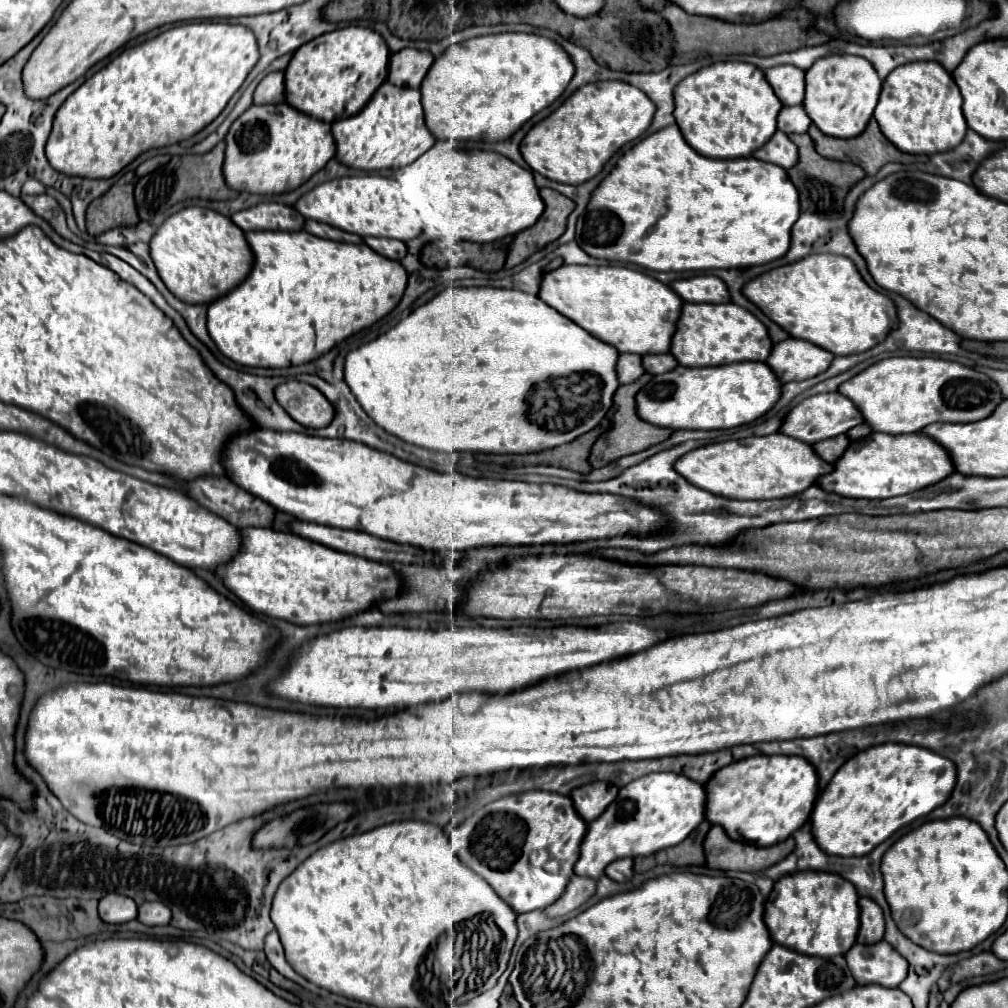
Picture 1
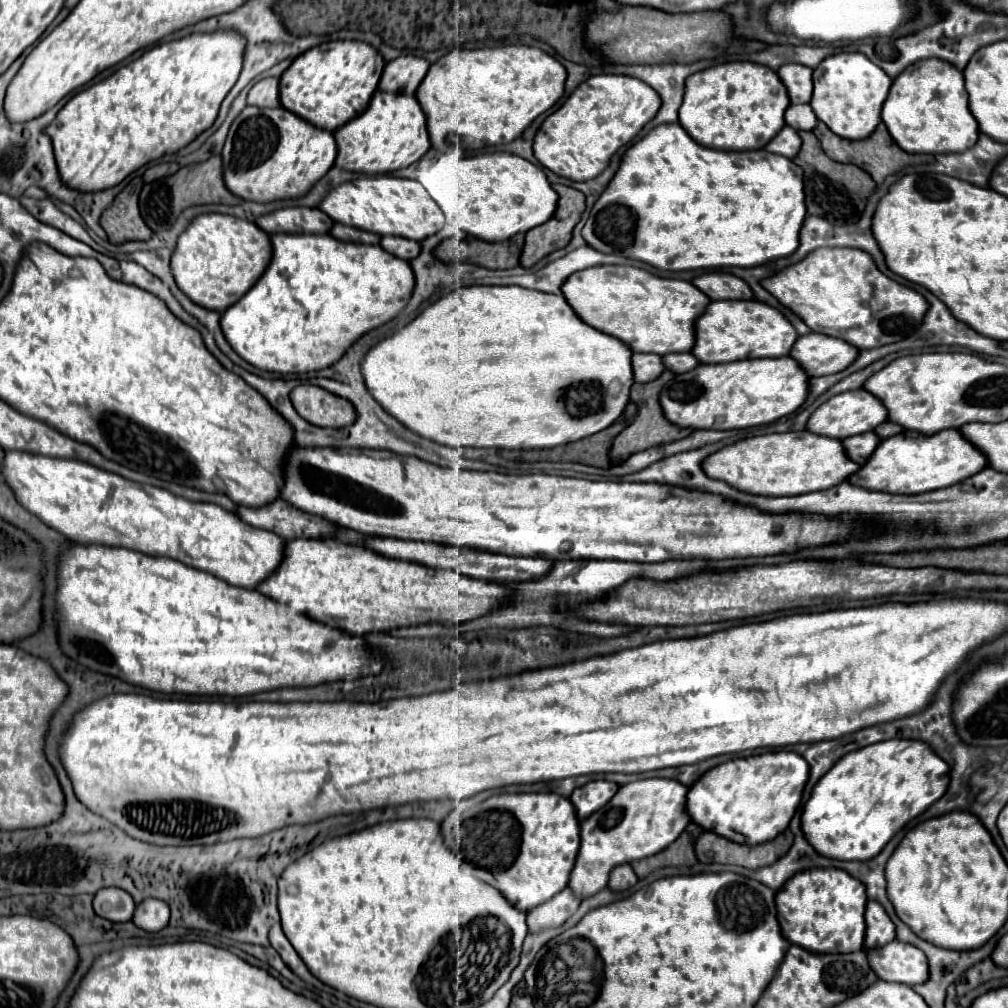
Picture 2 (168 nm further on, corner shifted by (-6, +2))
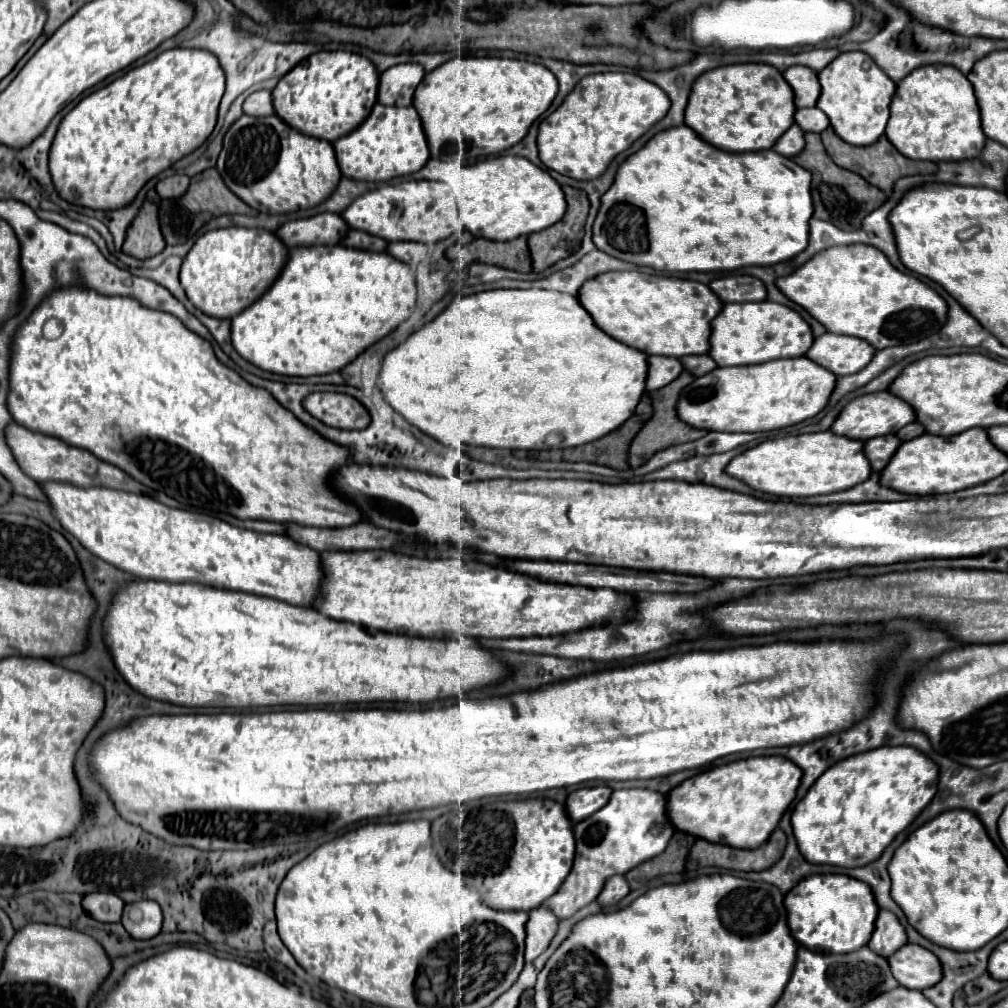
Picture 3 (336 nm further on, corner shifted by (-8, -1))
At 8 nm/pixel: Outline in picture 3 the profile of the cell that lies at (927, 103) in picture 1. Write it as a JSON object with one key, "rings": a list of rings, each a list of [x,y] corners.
{"rings":[[[920,66],[898,82],[890,102],[890,120],[886,126],[888,140],[896,150],[912,160],[958,162],[974,158],[984,146],[980,108],[972,84],[954,66]]]}

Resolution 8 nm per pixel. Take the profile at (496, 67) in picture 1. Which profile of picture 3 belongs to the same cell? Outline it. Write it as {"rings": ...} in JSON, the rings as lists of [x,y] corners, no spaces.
{"rings":[[[458,55],[424,76],[424,82],[420,82],[420,86],[416,88],[414,106],[420,114],[432,158],[474,160],[478,156],[498,154],[524,140],[532,122],[550,108],[556,94],[558,94],[558,80],[542,64],[512,58],[490,58],[490,56],[476,58],[471,55]]]}

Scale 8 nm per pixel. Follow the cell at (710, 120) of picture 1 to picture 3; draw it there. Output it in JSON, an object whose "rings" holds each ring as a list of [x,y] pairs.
{"rings":[[[730,64],[696,78],[684,124],[702,140],[726,152],[756,152],[776,144],[780,134],[794,124],[794,94],[784,76],[768,64]]]}

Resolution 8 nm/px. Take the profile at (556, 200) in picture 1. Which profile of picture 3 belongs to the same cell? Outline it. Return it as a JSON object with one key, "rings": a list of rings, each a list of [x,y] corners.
{"rings":[[[564,186],[562,190],[564,190],[566,202],[568,202],[568,210],[566,210],[564,218],[560,222],[556,222],[554,226],[550,226],[546,230],[540,230],[540,232],[534,232],[534,234],[528,236],[528,248],[530,248],[532,270],[534,272],[546,270],[554,262],[570,256],[572,252],[576,252],[580,248],[580,242],[582,242],[582,236],[584,236],[584,222],[586,222],[586,214],[588,214],[590,202],[588,202],[588,196],[586,196],[584,190],[570,188],[570,186]]]}

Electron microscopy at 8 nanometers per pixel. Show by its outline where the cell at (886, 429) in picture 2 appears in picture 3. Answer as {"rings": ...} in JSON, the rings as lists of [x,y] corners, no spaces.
{"rings":[[[910,422],[908,426],[904,426],[902,430],[898,430],[896,432],[896,436],[904,442],[904,440],[912,440],[912,438],[916,438],[916,436],[920,436],[920,434],[924,434],[924,426],[920,426],[918,422]]]}

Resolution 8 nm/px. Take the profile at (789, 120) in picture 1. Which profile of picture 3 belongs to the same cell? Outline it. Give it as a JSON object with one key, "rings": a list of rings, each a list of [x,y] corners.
{"rings":[[[800,108],[794,114],[794,122],[804,130],[804,132],[822,132],[828,128],[828,118],[822,110],[814,108]]]}

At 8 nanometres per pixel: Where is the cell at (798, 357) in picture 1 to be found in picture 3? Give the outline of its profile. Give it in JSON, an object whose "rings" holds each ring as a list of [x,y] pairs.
{"rings":[[[826,332],[814,340],[806,356],[812,362],[824,366],[828,372],[836,376],[846,376],[862,370],[872,360],[874,348],[868,342],[858,340],[854,336]]]}

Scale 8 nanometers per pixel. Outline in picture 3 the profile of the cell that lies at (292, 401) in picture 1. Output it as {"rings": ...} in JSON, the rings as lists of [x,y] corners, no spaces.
{"rings":[[[312,392],[302,402],[304,410],[332,428],[360,430],[370,422],[368,410],[352,396],[338,392]]]}

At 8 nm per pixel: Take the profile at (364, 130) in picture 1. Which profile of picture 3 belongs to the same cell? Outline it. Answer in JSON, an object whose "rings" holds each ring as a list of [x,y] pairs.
{"rings":[[[376,104],[370,116],[350,134],[332,142],[338,166],[344,176],[366,182],[384,182],[396,176],[408,176],[420,170],[428,158],[428,142],[422,130],[420,116],[414,106],[384,106]]]}

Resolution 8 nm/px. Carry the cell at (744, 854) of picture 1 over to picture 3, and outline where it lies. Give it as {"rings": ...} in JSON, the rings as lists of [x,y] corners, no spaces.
{"rings":[[[776,828],[774,834],[760,848],[738,850],[726,844],[714,844],[698,838],[690,850],[690,858],[698,860],[700,866],[720,866],[728,870],[766,870],[774,866],[786,848],[786,834],[782,828]]]}

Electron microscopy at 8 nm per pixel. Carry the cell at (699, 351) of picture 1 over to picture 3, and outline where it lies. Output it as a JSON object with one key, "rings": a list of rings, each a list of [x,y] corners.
{"rings":[[[746,302],[746,304],[724,304],[722,312],[712,320],[710,334],[710,356],[718,366],[742,366],[762,364],[776,358],[804,356],[812,346],[812,330],[804,318],[788,306],[776,302]]]}

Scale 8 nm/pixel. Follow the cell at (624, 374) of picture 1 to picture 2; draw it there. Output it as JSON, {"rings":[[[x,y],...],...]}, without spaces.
{"rings":[[[634,353],[634,381],[636,383],[650,383],[658,379],[664,371],[664,363],[660,355],[652,353]]]}

